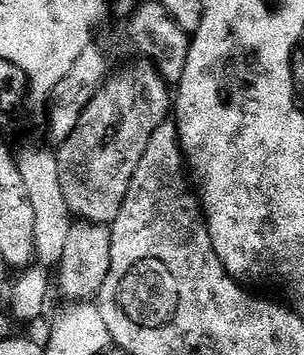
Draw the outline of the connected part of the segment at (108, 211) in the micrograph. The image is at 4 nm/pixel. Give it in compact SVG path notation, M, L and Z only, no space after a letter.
M142 64L146 65L130 65L116 75L114 73L107 76L94 97L87 103L70 137L57 146L60 187L63 188L64 199L67 200L71 214L83 222L109 226L116 219L116 215L120 215L120 207L128 195L132 175L136 175L136 167L140 163L143 145L158 128L167 124L166 116L169 113L171 116L171 90L153 64Z

